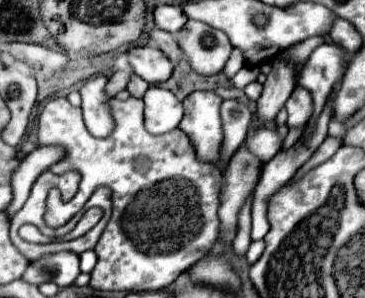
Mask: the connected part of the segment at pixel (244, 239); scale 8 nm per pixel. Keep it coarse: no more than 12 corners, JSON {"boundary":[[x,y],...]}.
{"boundary":[[250,201],[240,211],[234,253],[246,255],[250,245]]}

